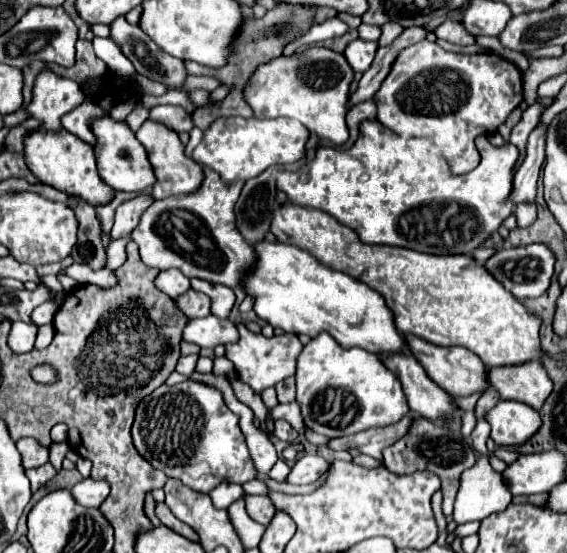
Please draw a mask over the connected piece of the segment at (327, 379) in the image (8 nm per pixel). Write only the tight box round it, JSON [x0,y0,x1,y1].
[295,332,409,438]

